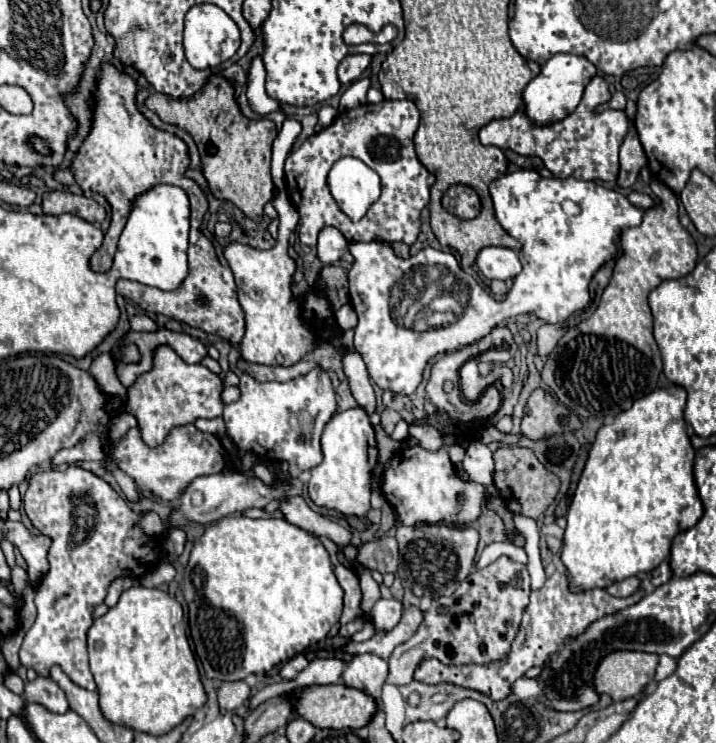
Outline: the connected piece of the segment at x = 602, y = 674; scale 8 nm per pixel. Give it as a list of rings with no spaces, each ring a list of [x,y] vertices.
[[[617,651],[607,655],[595,673],[597,693],[611,695],[613,701],[625,701],[643,691],[655,677],[659,657],[639,651]]]

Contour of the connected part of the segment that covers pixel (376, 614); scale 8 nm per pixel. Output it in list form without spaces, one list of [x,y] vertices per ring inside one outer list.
[[[379,599],[373,609],[373,625],[377,631],[389,631],[395,627],[403,615],[403,603],[397,599]]]

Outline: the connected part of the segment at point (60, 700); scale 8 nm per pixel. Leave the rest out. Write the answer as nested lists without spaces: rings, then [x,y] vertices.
[[[37,677],[35,681],[29,681],[23,691],[23,699],[31,703],[39,703],[45,709],[53,713],[65,713],[69,711],[69,703],[65,699],[63,689],[51,679],[51,677]]]

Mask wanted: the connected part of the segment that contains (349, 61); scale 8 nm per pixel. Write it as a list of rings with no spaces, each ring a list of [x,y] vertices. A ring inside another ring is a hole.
[[[347,55],[337,67],[339,81],[343,85],[349,85],[349,83],[357,81],[365,73],[365,69],[369,67],[371,59],[373,59],[371,55]]]

